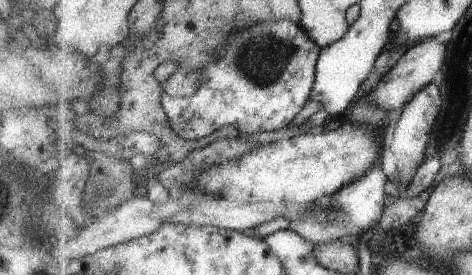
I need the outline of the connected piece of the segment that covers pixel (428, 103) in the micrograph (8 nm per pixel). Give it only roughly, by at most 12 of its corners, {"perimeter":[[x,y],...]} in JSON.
{"perimeter":[[439,81],[413,97],[390,146],[403,198],[425,162],[444,100]]}

